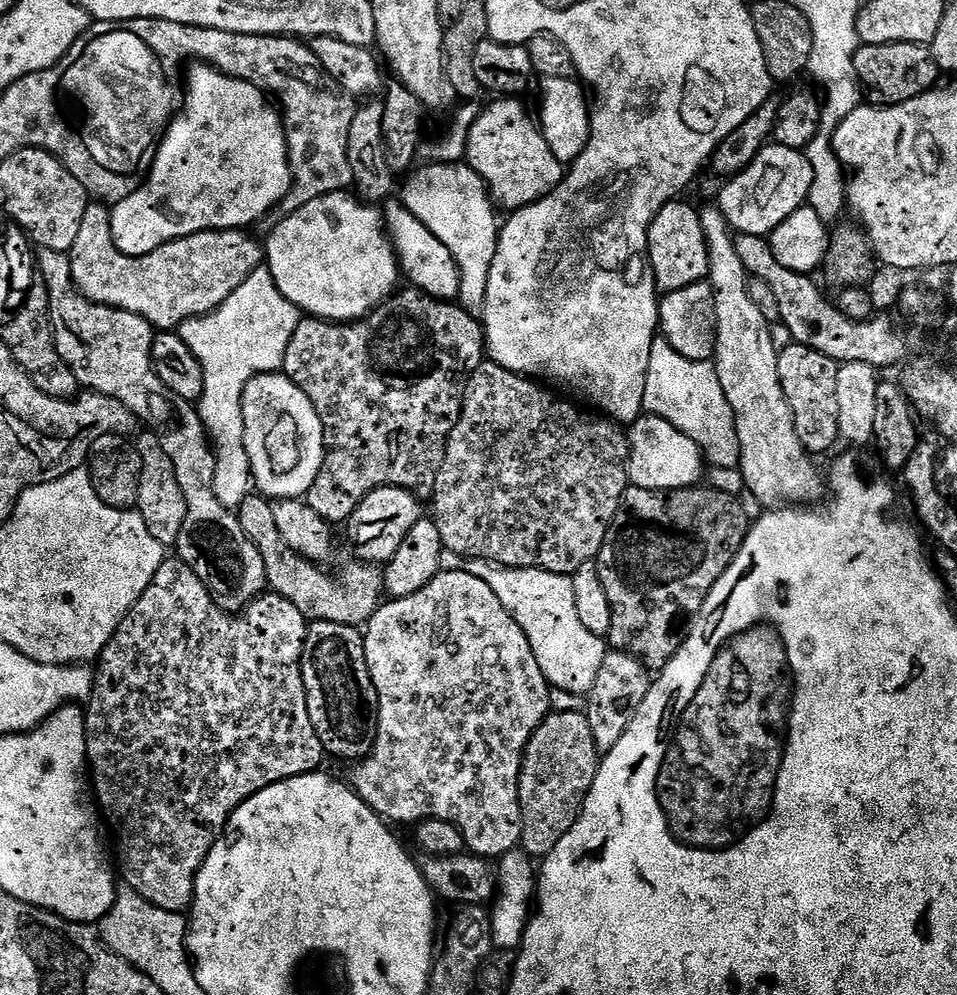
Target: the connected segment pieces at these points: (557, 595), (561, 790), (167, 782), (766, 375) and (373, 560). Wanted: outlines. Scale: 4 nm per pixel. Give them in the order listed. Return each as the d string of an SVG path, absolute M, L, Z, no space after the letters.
M447 550L442 554L440 566L446 572L465 572L474 574L474 578L482 578L482 582L486 582L490 590L498 594L498 602L510 610L514 622L522 626L530 642L530 650L534 650L534 658L538 658L538 666L542 666L542 674L548 679L549 685L558 690L570 690L570 694L587 697L588 691L594 686L594 678L598 678L598 670L602 670L606 644L601 637L590 634L590 630L582 626L578 618L578 606L574 603L571 576L559 576L541 568L501 568L487 560L469 560L467 556L459 556Z
M549 711L548 717L541 722L538 730L530 738L524 751L524 761L520 771L520 809L524 823L523 851L533 858L549 856L562 842L562 838L572 829L574 822L584 808L586 798L590 794L590 786L594 786L596 771L602 763L602 753L596 749L594 734L590 734L590 722L584 712Z
M165 558L154 574L151 586L144 591L142 598L138 598L138 602L134 602L134 606L126 614L126 618L122 618L118 630L112 635L110 642L102 650L102 654L98 657L98 663L94 668L92 694L86 701L86 711L84 713L84 721L86 722L86 746L88 747L88 762L90 765L90 780L94 785L94 796L98 801L99 811L102 813L107 827L109 824L109 826L116 831L116 844L120 847L120 860L118 856L119 875L122 877L123 883L127 885L127 887L133 888L133 890L142 898L146 898L146 902L150 902L154 906L158 906L167 912L183 913L185 910L191 909L192 897L196 894L196 876L200 872L200 867L206 862L210 850L216 845L216 840L220 837L220 833L223 832L225 826L228 825L228 819L232 817L232 811L234 811L242 802L246 802L250 799L254 794L266 790L271 784L277 784L278 782L289 780L295 776L305 776L307 772L317 771L317 769L321 767L320 763L322 763L323 760L326 760L324 747L318 738L318 734L314 730L314 722L310 722L310 710L308 709L308 703L306 702L306 690L304 689L304 679L302 678L302 670L300 669L309 623L307 618L302 614L302 610L298 610L298 606L286 602L286 598L282 598L275 594L259 596L253 604L248 605L243 614L236 615L230 612L224 612L216 605L214 598L209 594L206 590L206 586L198 578L198 574L194 574L194 570L190 570L190 566L186 566L186 562L182 562L179 558Z
M719 207L703 209L700 212L702 230L708 243L708 280L714 290L714 306L716 307L716 354L714 363L718 382L722 382L722 390L732 407L736 419L736 433L740 443L739 475L744 475L744 484L752 491L752 496L764 506L812 506L823 501L826 496L826 480L820 477L815 468L813 457L798 442L798 434L794 426L794 414L786 402L786 394L782 390L782 382L778 378L778 343L772 337L770 322L762 318L758 306L750 299L748 289L749 274L746 266L742 266L742 258L738 258L733 229Z
M379 488L369 494L346 524L352 548L356 551L355 559L377 566L387 564L390 558L394 558L394 550L402 546L402 538L410 534L410 526L422 519L420 504L421 501L415 494L405 488Z

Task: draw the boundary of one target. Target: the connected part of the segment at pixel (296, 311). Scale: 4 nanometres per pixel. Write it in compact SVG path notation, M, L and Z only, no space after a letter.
M261 266L222 306L205 316L190 318L178 329L182 342L194 350L194 358L202 366L204 385L198 411L216 454L214 494L218 494L222 506L240 508L242 501L254 492L252 467L244 445L242 394L254 377L283 369L286 346L290 346L301 319L300 309L278 290L268 267Z

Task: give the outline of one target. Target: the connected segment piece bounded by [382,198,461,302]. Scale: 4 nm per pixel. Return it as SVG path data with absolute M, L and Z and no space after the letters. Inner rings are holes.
M390 198L385 201L382 211L389 239L396 248L397 260L405 279L409 279L415 289L427 293L436 300L455 301L460 294L461 276L450 250L443 246L414 214L410 214L403 201Z

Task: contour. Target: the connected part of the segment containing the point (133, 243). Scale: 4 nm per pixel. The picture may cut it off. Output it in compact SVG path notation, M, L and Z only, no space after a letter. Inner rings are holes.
M196 62L191 67L192 69L186 72L188 89L186 87L183 89L182 107L177 111L172 123L169 124L167 132L159 137L154 149L152 167L148 169L144 183L138 190L134 190L134 194L130 194L130 198L117 200L111 205L112 237L118 250L127 256L145 256L158 250L166 242L181 240L190 234L198 234L199 232L219 232L221 228L251 229L251 224L253 223L253 227L257 222L263 220L273 208L279 205L282 197L288 195L291 189L292 167L288 164L288 140L284 137L284 121L281 113L270 103L269 97L250 82L239 80L237 76L227 75L219 68L213 68L210 64Z

